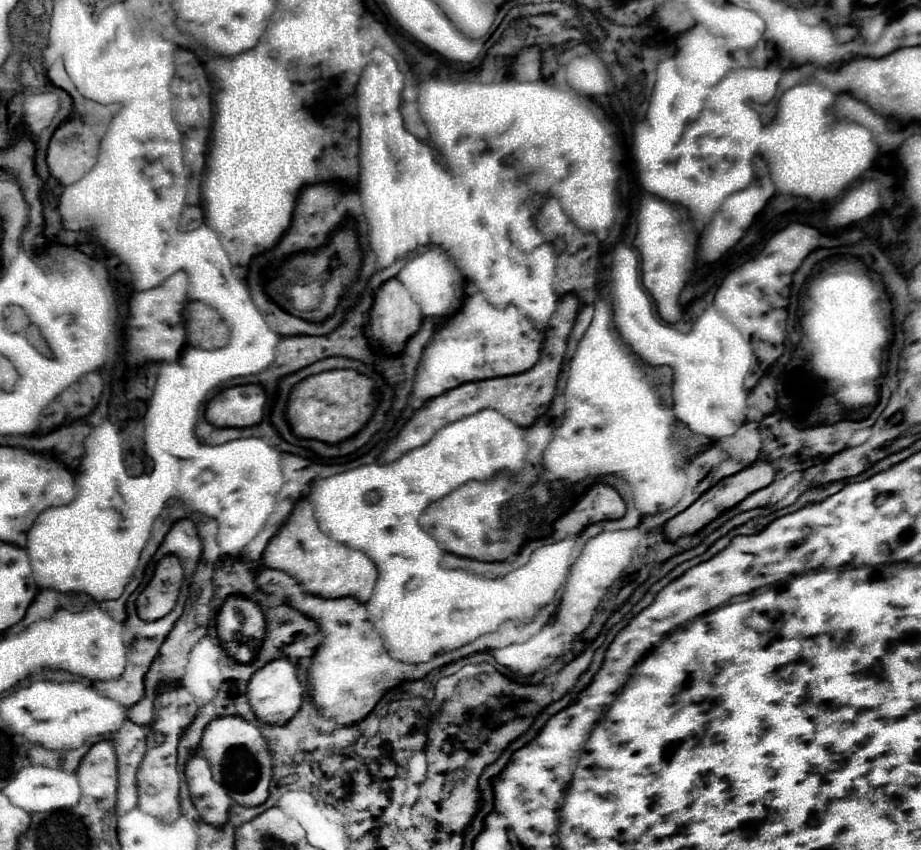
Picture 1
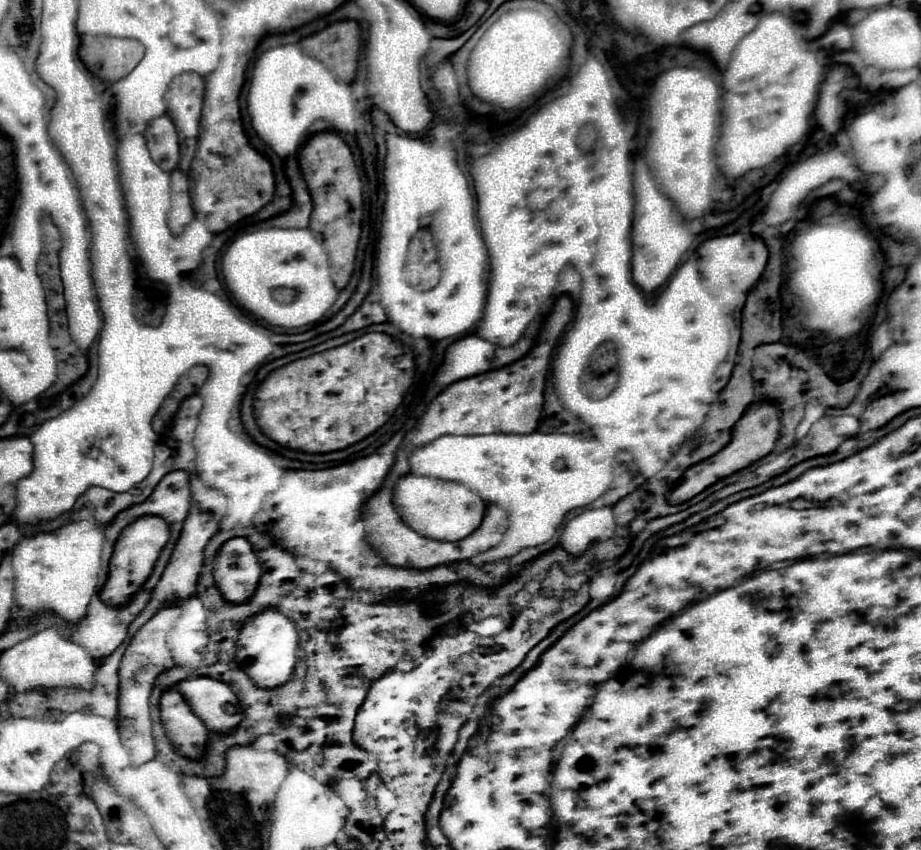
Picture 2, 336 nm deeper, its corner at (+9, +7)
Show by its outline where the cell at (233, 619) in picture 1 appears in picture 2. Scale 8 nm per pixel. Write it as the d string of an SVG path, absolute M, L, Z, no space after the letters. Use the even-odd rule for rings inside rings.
M231 538L217 552L213 566L215 586L227 602L247 602L255 594L261 568L247 538Z

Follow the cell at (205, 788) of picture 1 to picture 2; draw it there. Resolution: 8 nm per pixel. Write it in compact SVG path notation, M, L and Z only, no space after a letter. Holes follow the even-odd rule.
M177 690L163 692L161 722L167 738L171 738L171 744L179 750L179 756L203 758L203 746L207 746L209 732Z

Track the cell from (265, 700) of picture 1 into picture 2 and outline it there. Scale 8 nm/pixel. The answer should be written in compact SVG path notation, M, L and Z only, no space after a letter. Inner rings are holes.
M269 608L243 622L243 628L237 640L235 660L239 666L243 666L245 674L257 686L275 688L275 686L283 686L291 678L297 662L297 650L299 650L299 644L297 644L295 626L281 612Z

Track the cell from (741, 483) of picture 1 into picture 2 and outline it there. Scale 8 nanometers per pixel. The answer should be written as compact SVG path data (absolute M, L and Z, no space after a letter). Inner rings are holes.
M755 402L755 404L751 404L745 410L743 418L733 426L733 438L731 438L731 442L721 452L717 452L715 456L711 456L711 458L707 458L707 460L703 460L703 462L699 462L695 466L691 466L683 474L683 480L669 492L667 502L673 504L673 506L683 504L683 502L691 500L693 496L701 494L705 488L709 488L717 480L721 480L721 478L725 478L729 474L735 474L735 472L747 468L749 464L765 458L773 450L777 438L779 438L779 416L777 416L777 408L773 404L769 404L769 402Z

